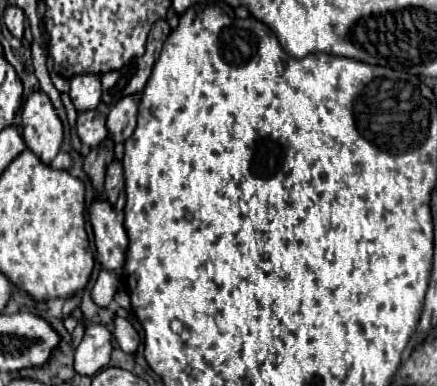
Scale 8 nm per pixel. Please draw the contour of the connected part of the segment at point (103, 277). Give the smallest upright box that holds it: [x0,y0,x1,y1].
[93,269,119,307]

